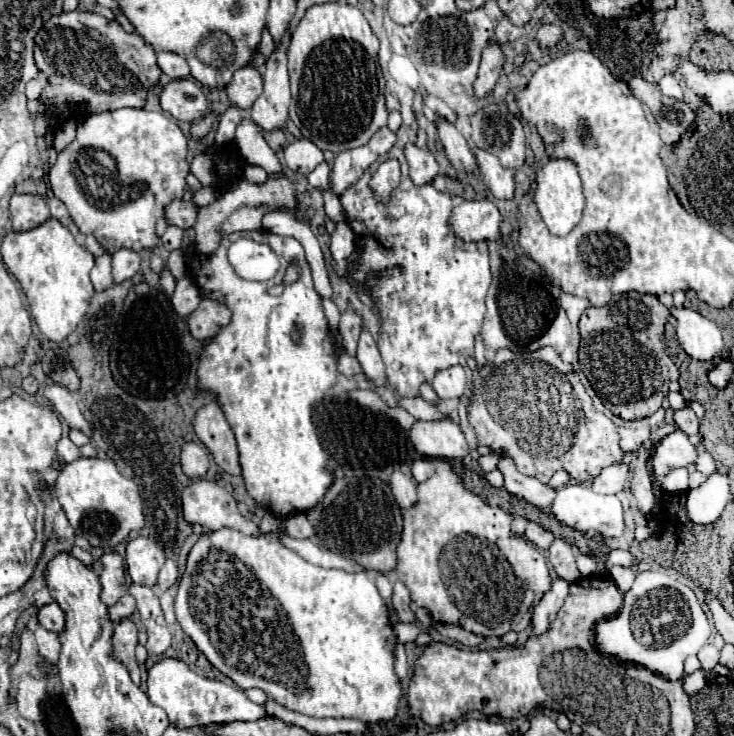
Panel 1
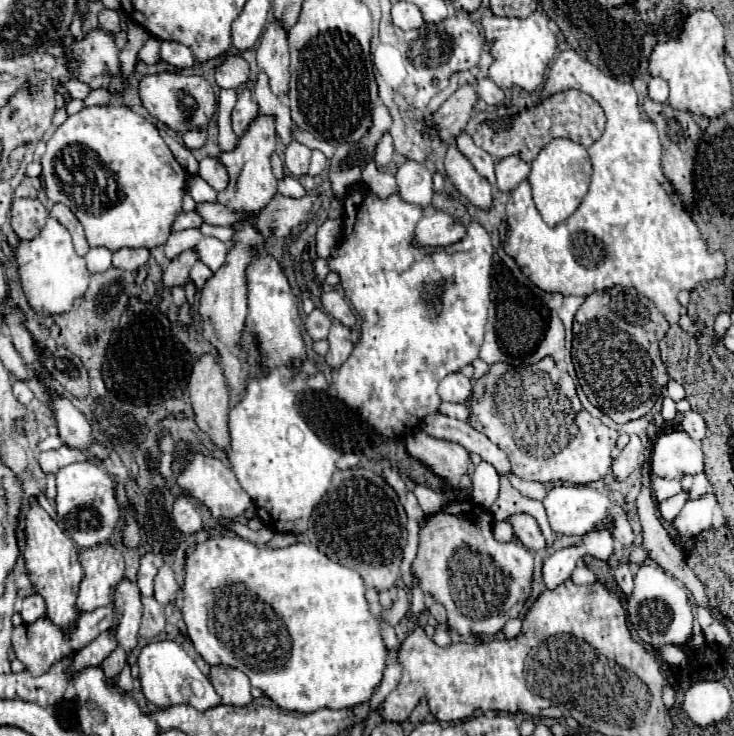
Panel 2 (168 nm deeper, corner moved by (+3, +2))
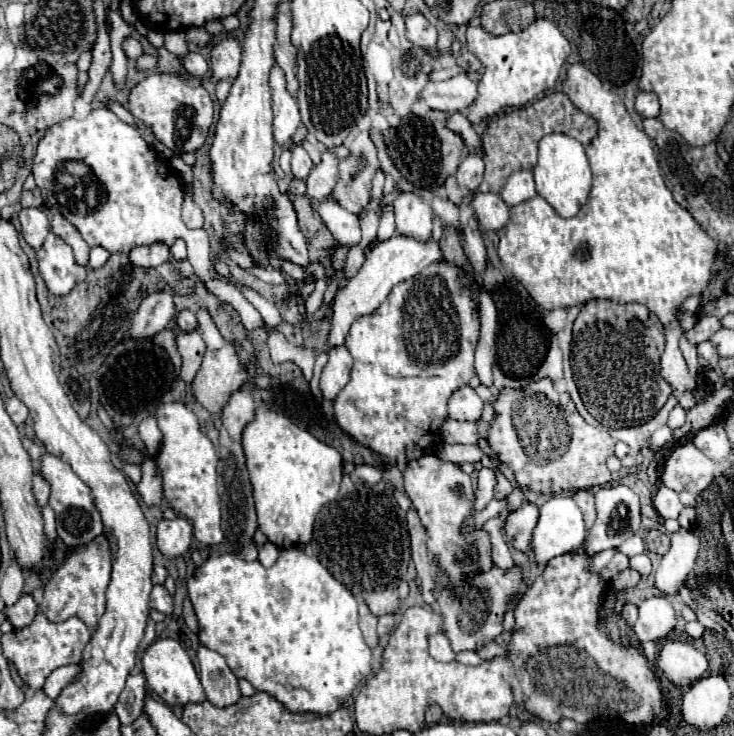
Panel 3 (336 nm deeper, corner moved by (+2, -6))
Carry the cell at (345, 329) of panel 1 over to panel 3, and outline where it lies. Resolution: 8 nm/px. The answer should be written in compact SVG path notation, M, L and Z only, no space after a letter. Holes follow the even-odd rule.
M337 345L329 349L329 361L323 367L319 381L319 389L325 399L335 399L337 393L343 389L343 385L347 385L351 365L353 365L353 357L345 345Z

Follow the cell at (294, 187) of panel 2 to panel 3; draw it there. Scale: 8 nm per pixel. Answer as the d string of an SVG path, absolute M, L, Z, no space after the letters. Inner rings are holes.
M311 199L311 207L319 213L331 235L341 245L357 245L361 241L361 229L359 229L359 217L343 209L333 199Z

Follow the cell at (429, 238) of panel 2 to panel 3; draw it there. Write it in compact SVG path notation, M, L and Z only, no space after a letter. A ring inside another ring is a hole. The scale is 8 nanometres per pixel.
M393 235L391 239L379 243L367 257L363 267L359 269L359 273L349 281L349 285L345 289L341 289L335 295L335 307L333 307L333 321L331 321L331 333L329 333L329 343L331 345L341 345L345 341L345 335L349 333L351 323L355 321L355 317L359 315L367 315L373 313L389 295L391 287L395 287L397 283L415 277L417 273L421 273L427 265L441 261L443 253L439 247L439 241L427 239L427 241L417 241L413 237L405 237L405 235Z

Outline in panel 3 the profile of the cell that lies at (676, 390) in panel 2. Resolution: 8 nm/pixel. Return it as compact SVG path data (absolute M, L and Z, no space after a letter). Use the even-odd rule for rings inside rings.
M677 403L677 405L671 409L671 413L669 413L667 425L669 425L671 429L677 429L677 427L681 427L683 423L685 423L685 409Z

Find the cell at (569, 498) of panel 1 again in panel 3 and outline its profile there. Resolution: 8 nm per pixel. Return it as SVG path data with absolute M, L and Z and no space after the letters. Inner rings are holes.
M553 495L549 501L541 505L541 515L539 523L533 531L533 555L537 563L547 563L549 559L563 555L563 553L573 553L581 547L585 539L585 521L579 505L575 503L573 497L569 495Z

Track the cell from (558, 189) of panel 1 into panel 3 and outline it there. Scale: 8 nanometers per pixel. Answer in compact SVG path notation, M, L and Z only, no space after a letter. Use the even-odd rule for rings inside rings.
M551 133L551 135L543 137L543 141L539 141L539 161L533 169L533 173L535 173L537 193L563 219L573 217L581 209L581 205L587 201L591 185L593 185L593 175L591 175L585 147L579 141L575 141L573 137L567 137L561 133Z

